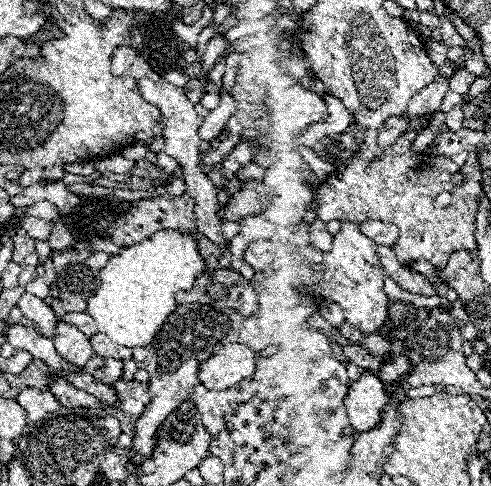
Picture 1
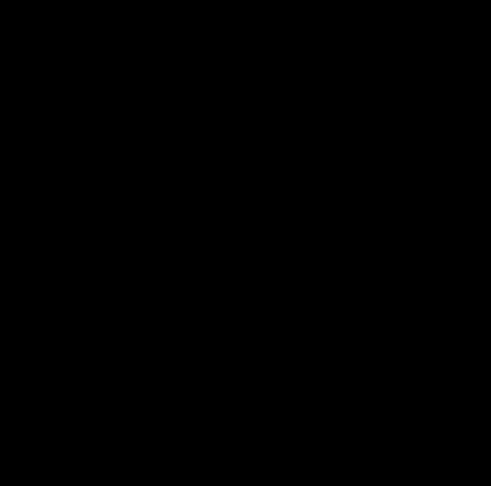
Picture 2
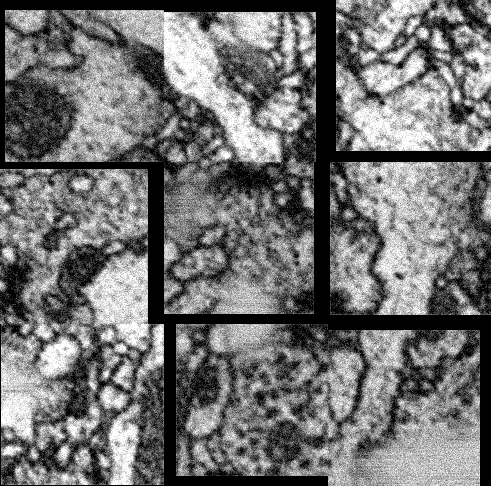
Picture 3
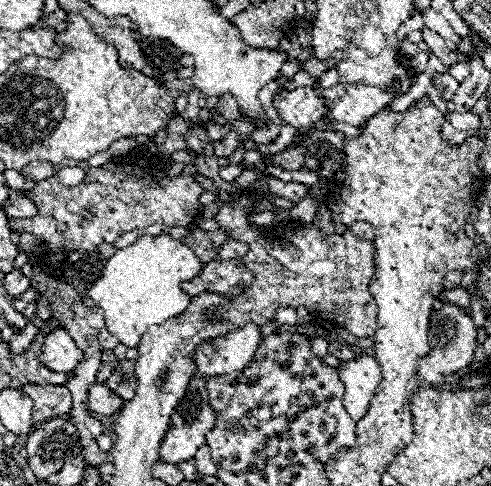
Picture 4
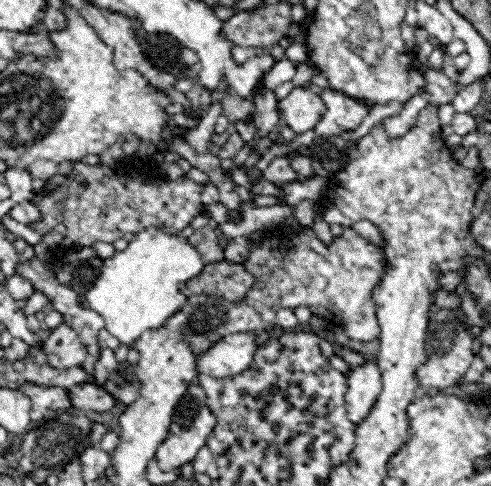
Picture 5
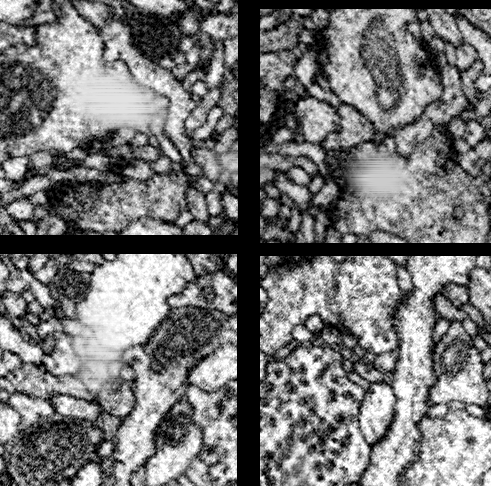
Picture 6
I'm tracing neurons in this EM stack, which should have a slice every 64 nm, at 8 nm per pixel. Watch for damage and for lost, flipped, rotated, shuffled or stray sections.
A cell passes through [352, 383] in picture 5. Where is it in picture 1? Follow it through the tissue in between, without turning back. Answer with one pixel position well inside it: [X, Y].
[366, 399]

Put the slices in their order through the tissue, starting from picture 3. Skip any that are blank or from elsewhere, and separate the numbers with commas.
3, 4, 5, 6, 1

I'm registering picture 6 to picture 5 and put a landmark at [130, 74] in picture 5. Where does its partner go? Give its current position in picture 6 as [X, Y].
[122, 66]

